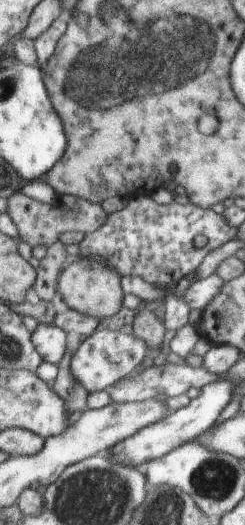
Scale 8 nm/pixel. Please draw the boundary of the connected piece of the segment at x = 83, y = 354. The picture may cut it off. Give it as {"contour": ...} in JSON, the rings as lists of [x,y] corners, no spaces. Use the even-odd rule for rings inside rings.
{"contour":[[[107,327],[96,329],[71,357],[70,371],[75,380],[89,393],[109,390],[122,379],[132,375],[142,364],[148,343],[132,334],[124,334]]]}

